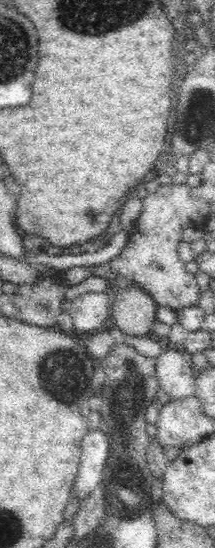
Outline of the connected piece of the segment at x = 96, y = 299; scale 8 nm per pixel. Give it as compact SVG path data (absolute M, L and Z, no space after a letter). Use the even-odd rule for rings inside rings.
M108 292L82 294L66 303L73 327L84 334L91 334L104 326L111 316L112 295Z

